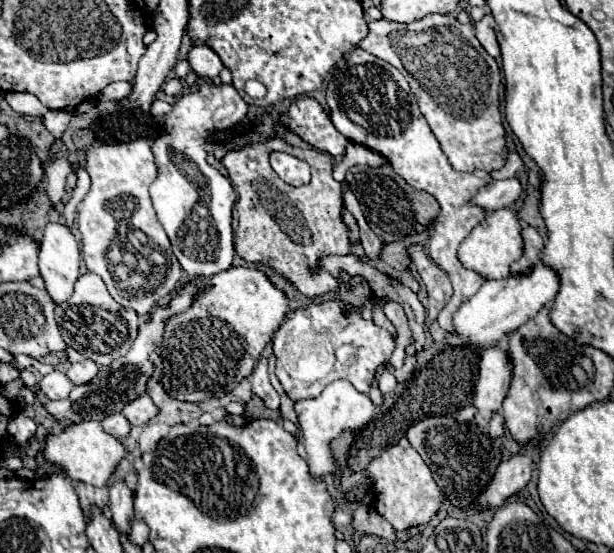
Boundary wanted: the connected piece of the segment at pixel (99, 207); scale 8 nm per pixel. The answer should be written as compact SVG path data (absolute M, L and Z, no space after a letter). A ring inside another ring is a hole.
M145 138L133 140L129 144L101 144L101 146L93 146L87 150L87 164L85 170L91 176L91 188L87 192L87 196L79 202L77 206L77 226L81 232L81 252L83 252L83 260L89 272L95 272L103 278L109 294L125 308L133 308L139 316L149 314L157 300L165 294L169 294L173 288L179 286L181 280L181 266L175 258L175 254L171 252L171 244L169 238L163 230L163 226L157 220L157 214L153 210L151 204L151 196L149 196L149 184L155 180L157 176L157 164L155 164L155 156L151 152L151 142ZM125 218L129 220L131 228L141 230L151 244L155 244L155 248L169 260L167 266L167 274L165 274L165 284L159 286L155 292L147 294L145 298L129 298L125 296L119 288L117 282L113 280L111 272L109 272L109 260L107 260L107 250L111 246L111 242L117 238L117 224L119 220Z

